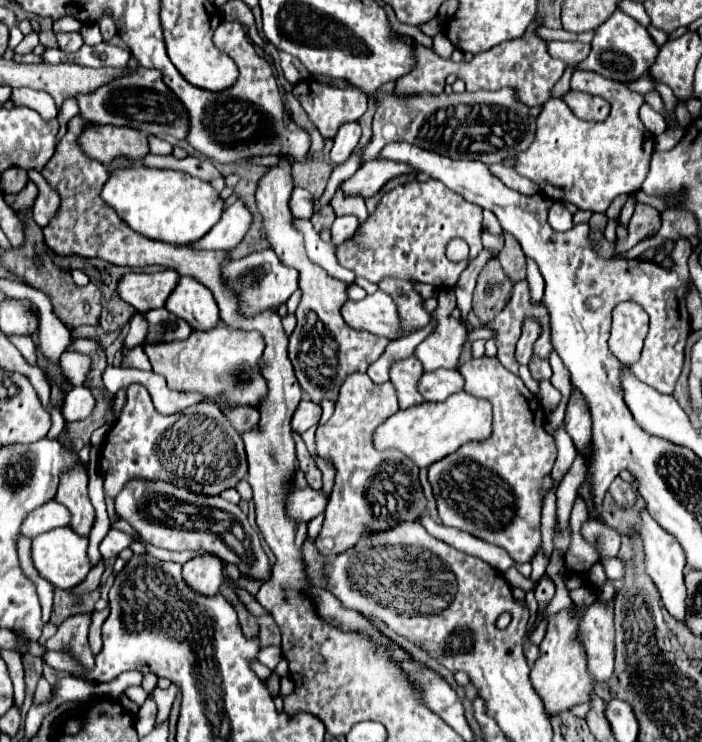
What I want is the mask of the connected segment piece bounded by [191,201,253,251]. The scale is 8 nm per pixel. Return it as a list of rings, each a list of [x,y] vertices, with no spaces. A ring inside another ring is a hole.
[[[237,201],[229,209],[225,209],[217,227],[213,227],[213,231],[209,231],[209,235],[205,235],[205,239],[201,239],[201,243],[193,243],[191,247],[231,251],[233,247],[237,247],[243,241],[251,223],[253,223],[251,211],[245,207],[243,201]]]

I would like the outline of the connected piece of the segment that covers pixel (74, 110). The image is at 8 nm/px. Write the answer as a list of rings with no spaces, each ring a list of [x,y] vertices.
[[[75,98],[66,99],[61,106],[57,119],[60,124],[59,133],[56,137],[57,142],[61,140],[63,135],[67,132],[67,123],[69,120],[79,113],[79,107]]]

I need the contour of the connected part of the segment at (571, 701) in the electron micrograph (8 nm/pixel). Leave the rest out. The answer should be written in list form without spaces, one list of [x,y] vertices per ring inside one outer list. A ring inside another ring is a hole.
[[[573,605],[569,609],[559,611],[557,615],[553,615],[549,619],[547,635],[541,643],[541,657],[537,659],[537,663],[531,669],[533,689],[543,699],[547,713],[559,713],[573,705],[587,703],[593,695],[593,687],[597,681],[587,669],[587,653],[585,653],[585,647],[581,645],[581,641],[577,639],[577,629],[579,629],[577,623],[579,623],[579,617],[577,617]]]

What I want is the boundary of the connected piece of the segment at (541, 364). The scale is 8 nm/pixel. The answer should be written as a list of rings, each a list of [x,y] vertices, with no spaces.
[[[533,357],[531,363],[529,363],[529,369],[531,369],[531,373],[533,373],[533,377],[535,377],[537,381],[541,381],[541,379],[551,379],[551,365],[549,365],[549,361],[545,361],[545,359]]]

